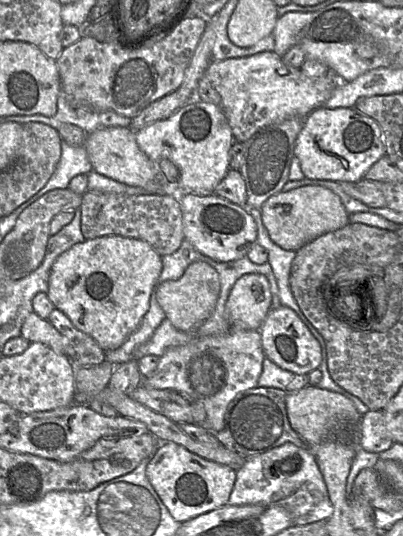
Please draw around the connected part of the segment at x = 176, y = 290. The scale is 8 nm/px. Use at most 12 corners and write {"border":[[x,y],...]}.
{"border":[[191,263],[160,283],[156,299],[180,331],[197,329],[215,309],[216,270]]}

